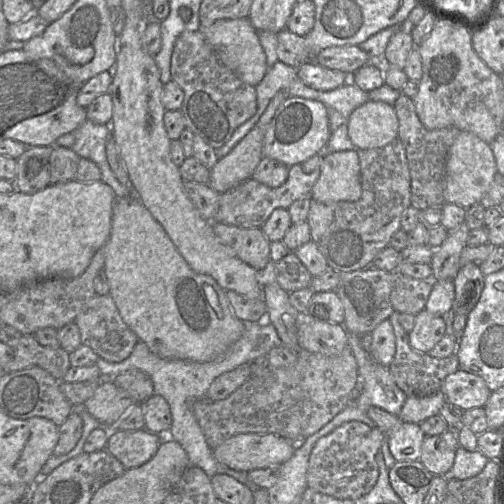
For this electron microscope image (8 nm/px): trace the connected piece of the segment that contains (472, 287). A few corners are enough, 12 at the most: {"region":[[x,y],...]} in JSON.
{"region":[[467,264],[454,278],[450,313],[468,315],[484,285],[479,266]]}

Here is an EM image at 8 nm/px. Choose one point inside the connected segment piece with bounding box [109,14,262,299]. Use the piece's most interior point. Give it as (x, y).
(137, 126)

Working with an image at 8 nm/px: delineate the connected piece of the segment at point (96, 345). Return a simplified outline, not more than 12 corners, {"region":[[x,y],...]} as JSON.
{"region":[[109,294],[76,316],[81,344],[99,358],[125,360],[139,340]]}

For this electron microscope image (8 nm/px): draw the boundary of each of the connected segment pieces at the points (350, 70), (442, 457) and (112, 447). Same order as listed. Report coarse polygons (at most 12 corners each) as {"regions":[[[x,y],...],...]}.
{"regions":[[[358,45],[327,47],[317,64],[353,74],[371,60]],[[452,429],[426,436],[419,461],[434,476],[452,468],[459,446]],[[111,428],[105,449],[126,469],[147,462],[162,435]]]}

